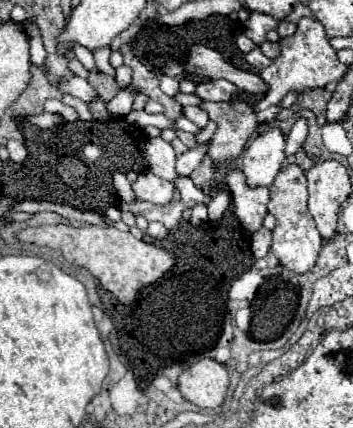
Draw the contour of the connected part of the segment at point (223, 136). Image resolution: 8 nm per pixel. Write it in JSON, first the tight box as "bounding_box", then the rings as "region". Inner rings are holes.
{"bounding_box":[200,100,258,164],"region":[[[202,100],[200,108],[208,112],[212,122],[218,124],[208,150],[212,160],[216,164],[222,164],[224,160],[238,158],[248,138],[258,126],[258,116],[254,112],[254,106],[244,100],[236,100],[232,104]]]}

